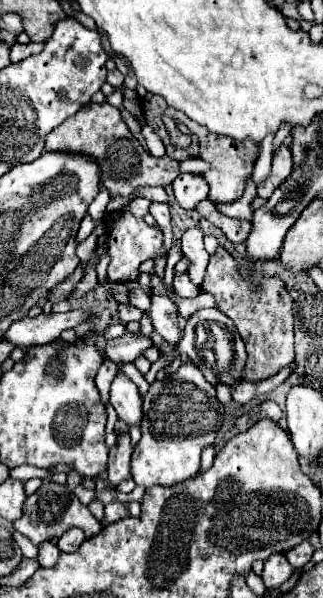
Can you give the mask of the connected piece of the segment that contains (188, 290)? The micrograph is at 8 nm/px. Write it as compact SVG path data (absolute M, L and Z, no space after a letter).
M184 273L184 275L176 275L174 277L174 291L176 291L176 295L180 295L180 297L196 297L200 291L198 291L198 287L194 287L194 283L188 279L188 275Z

